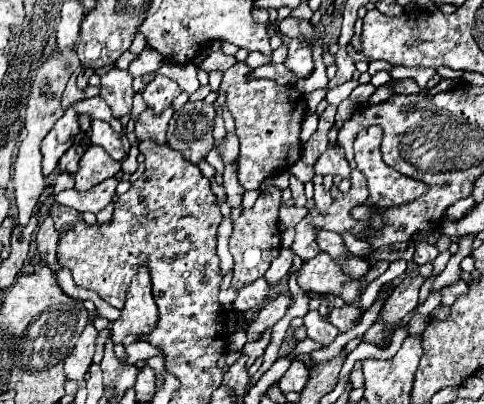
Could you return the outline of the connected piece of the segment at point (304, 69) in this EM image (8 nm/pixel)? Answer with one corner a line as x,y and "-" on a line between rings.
291,40
287,58
283,62
297,78
307,78
313,70
313,60
311,60
311,48
301,46
299,40

